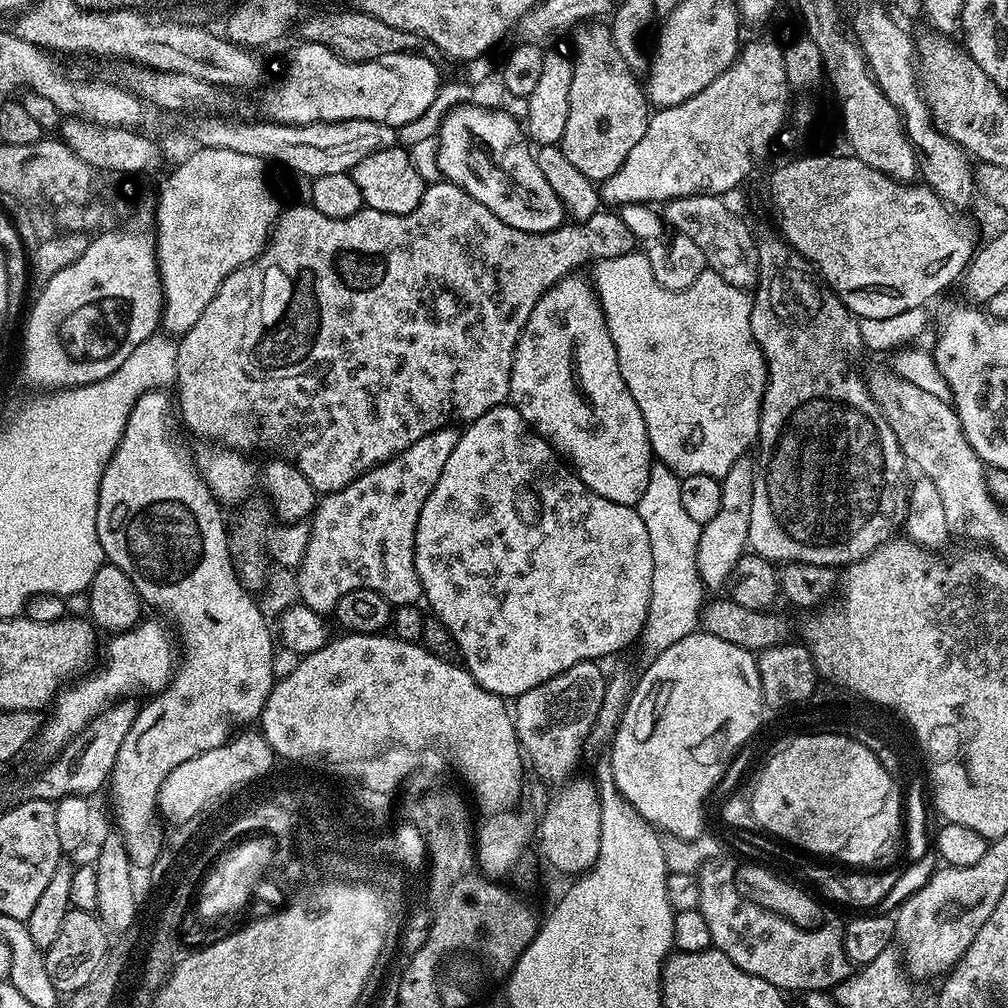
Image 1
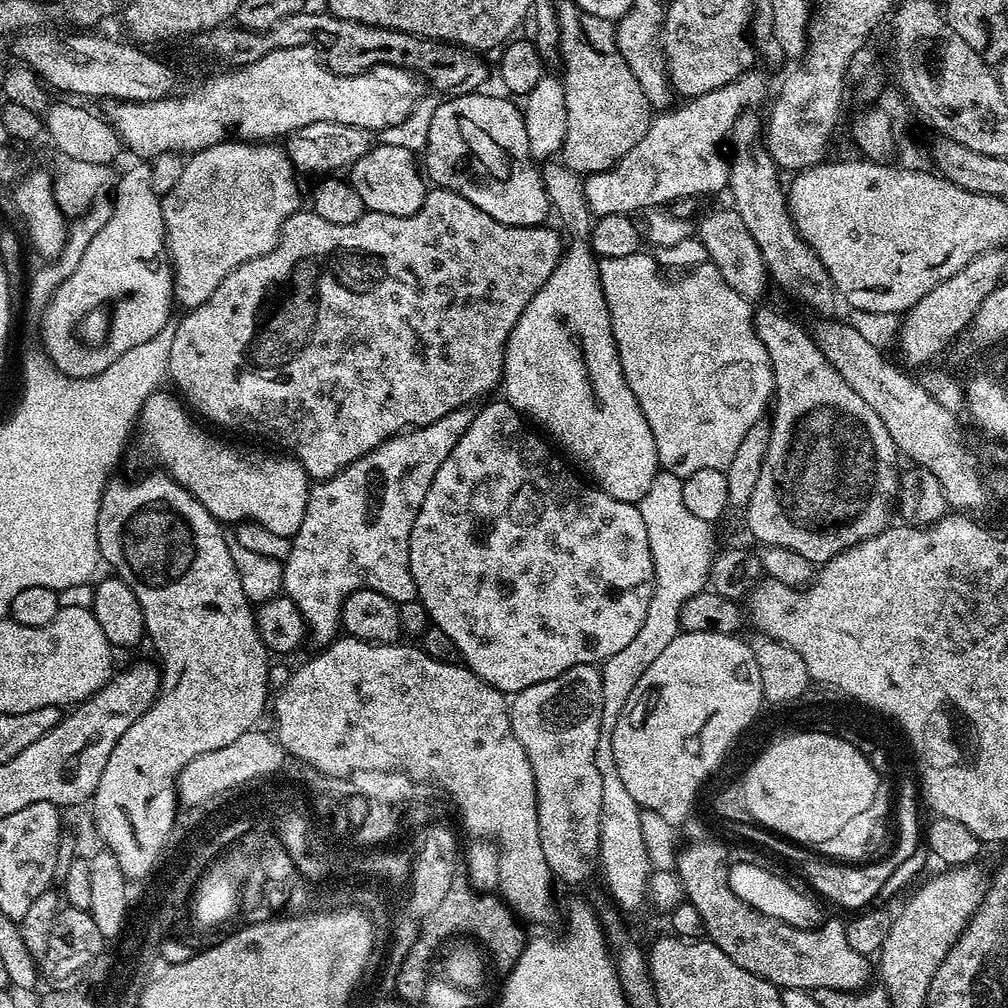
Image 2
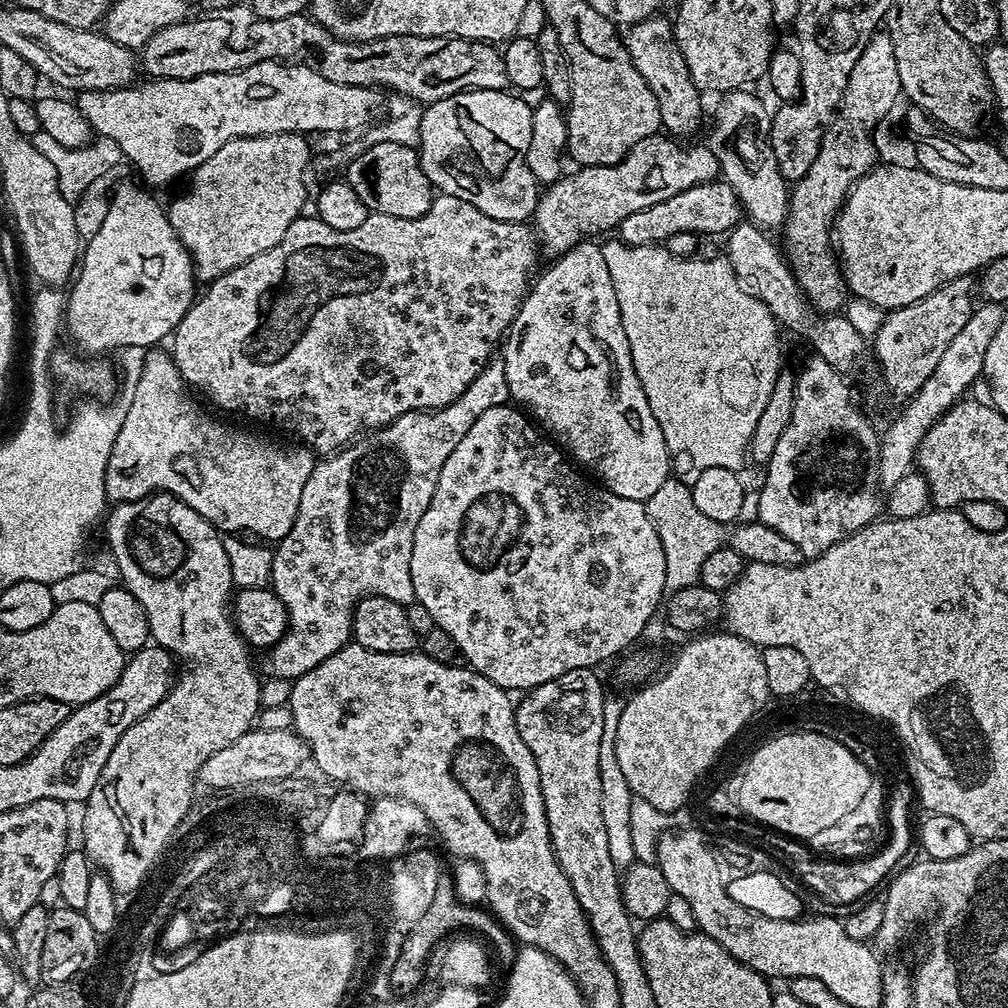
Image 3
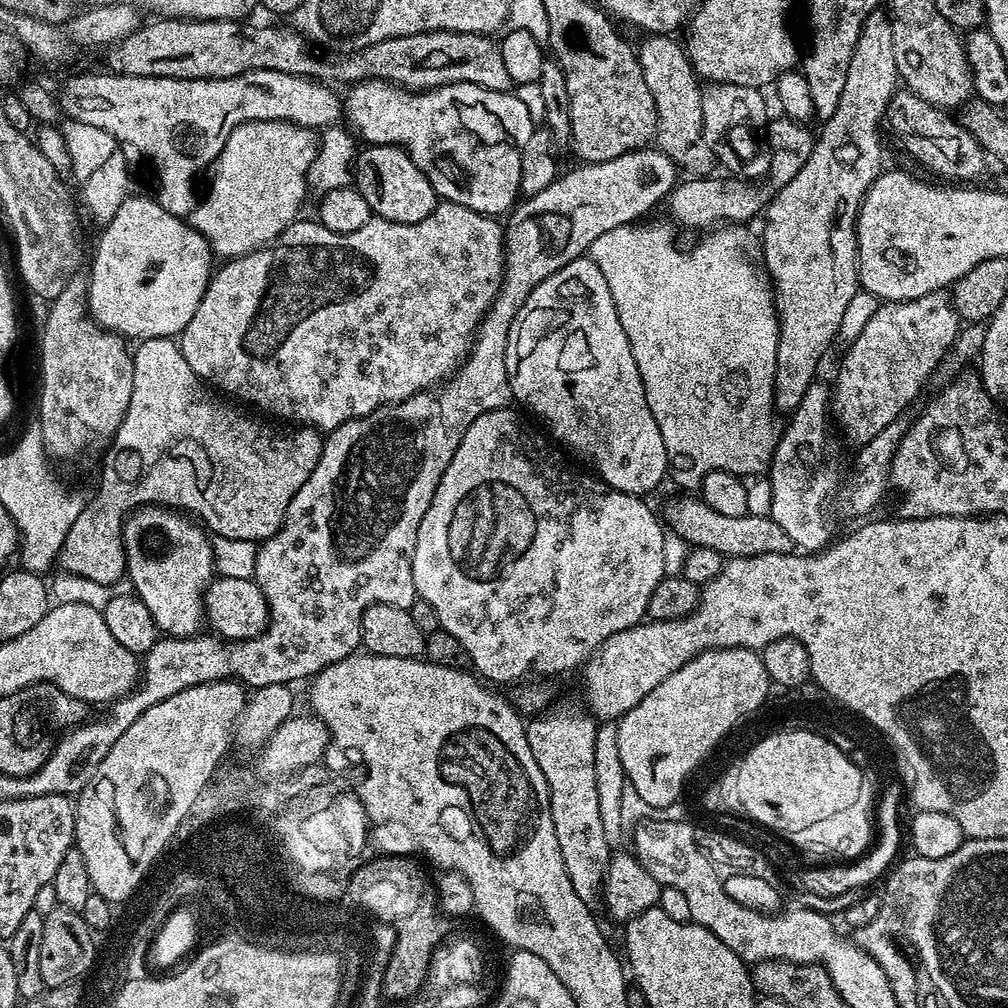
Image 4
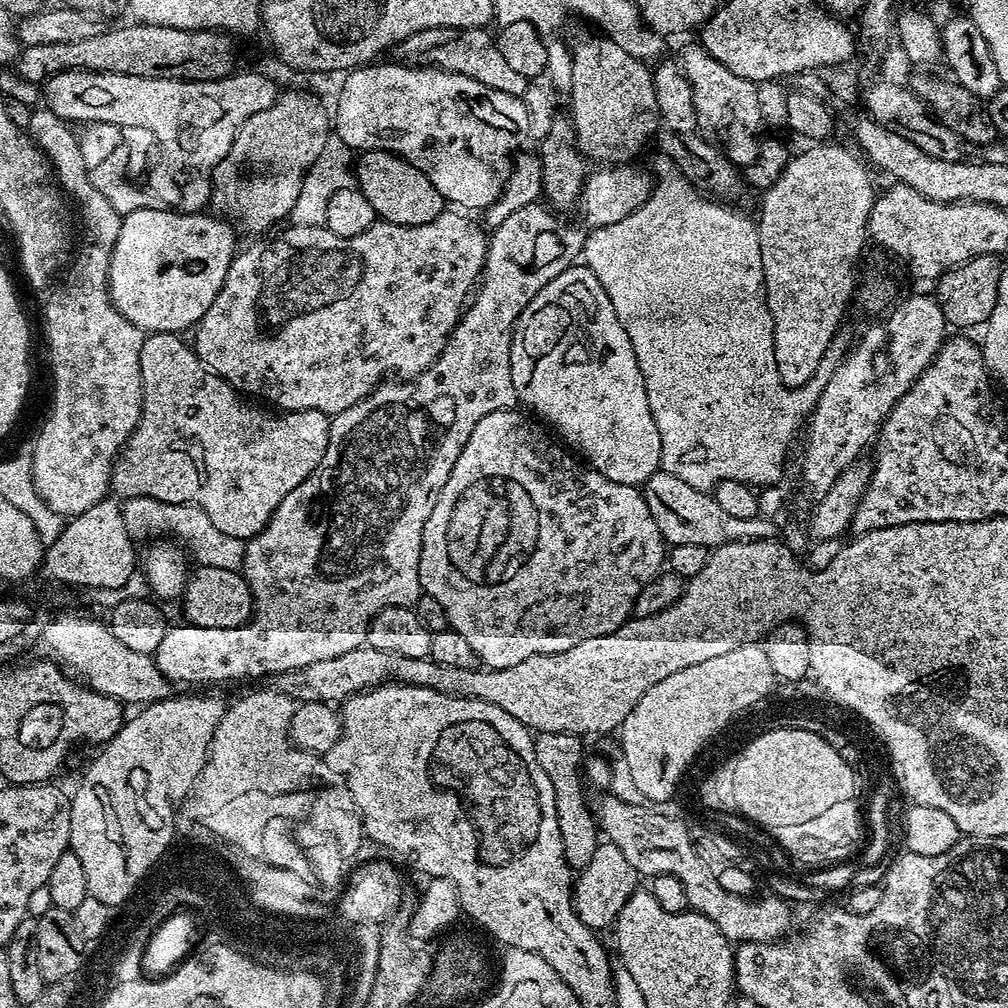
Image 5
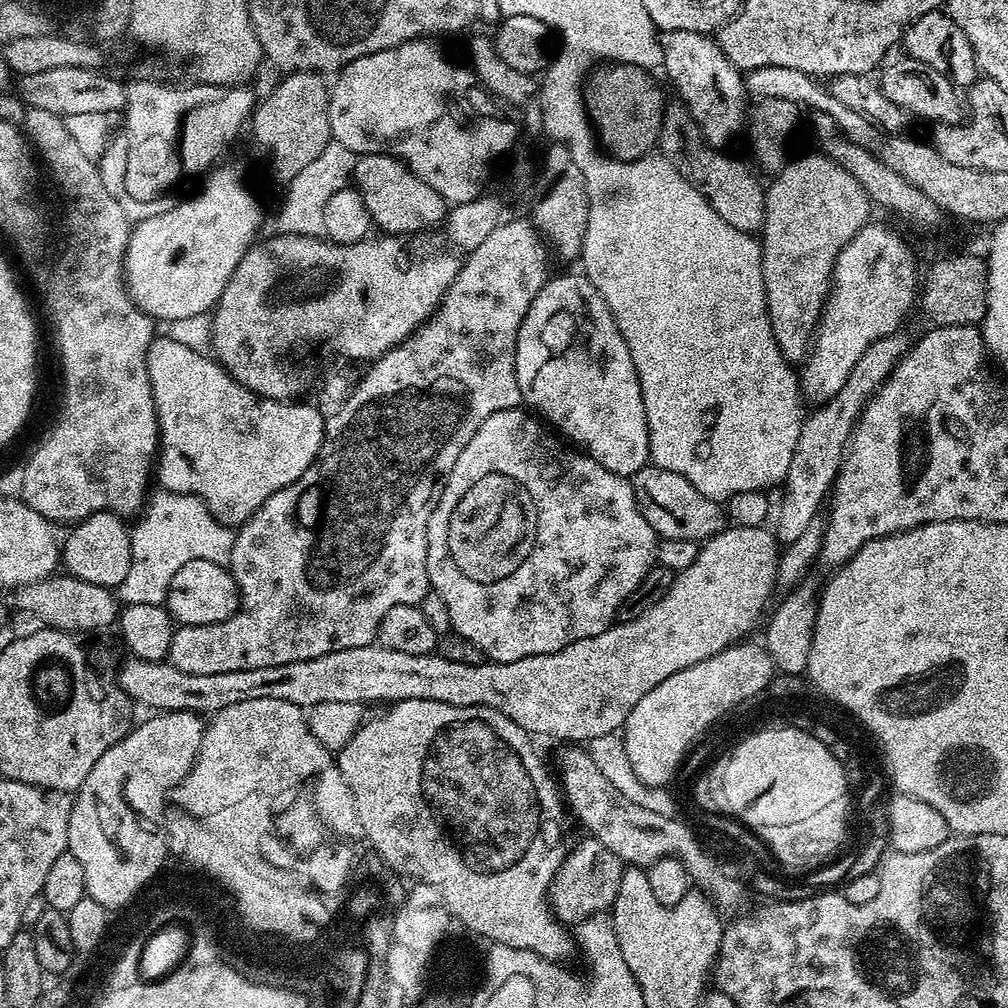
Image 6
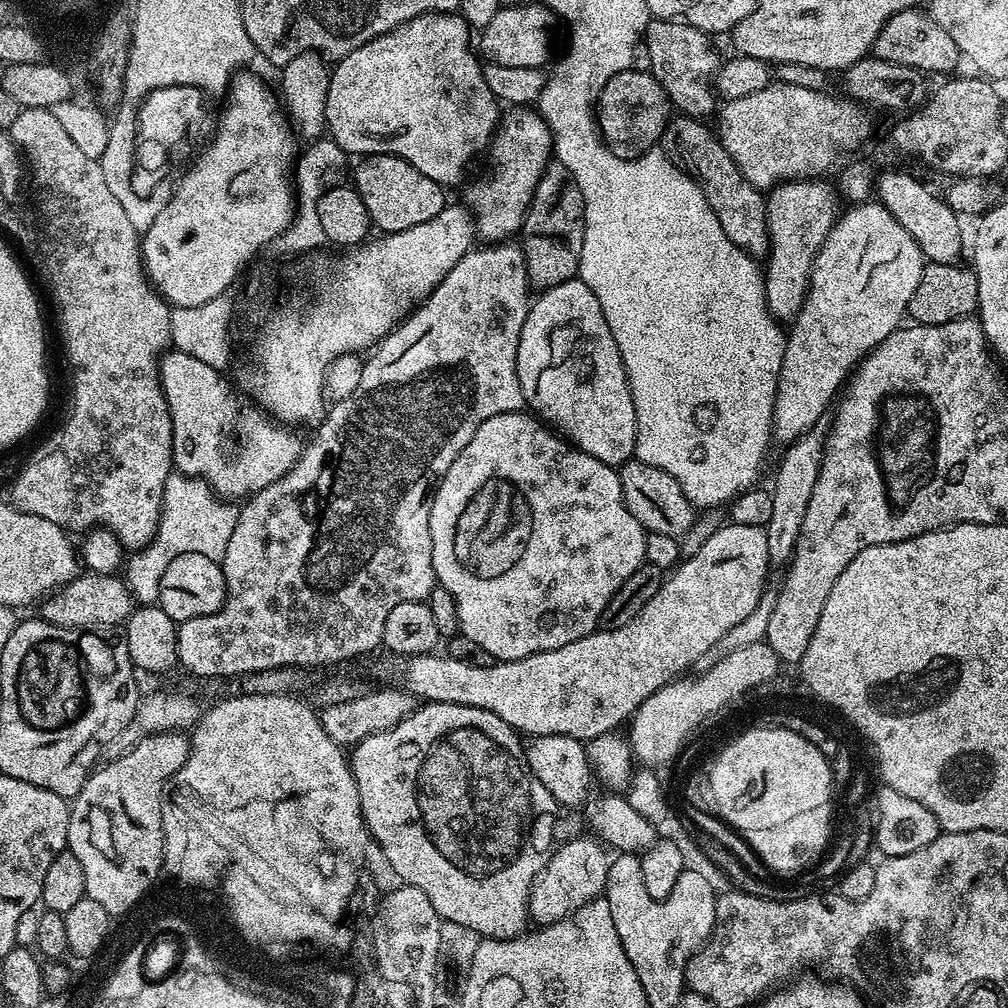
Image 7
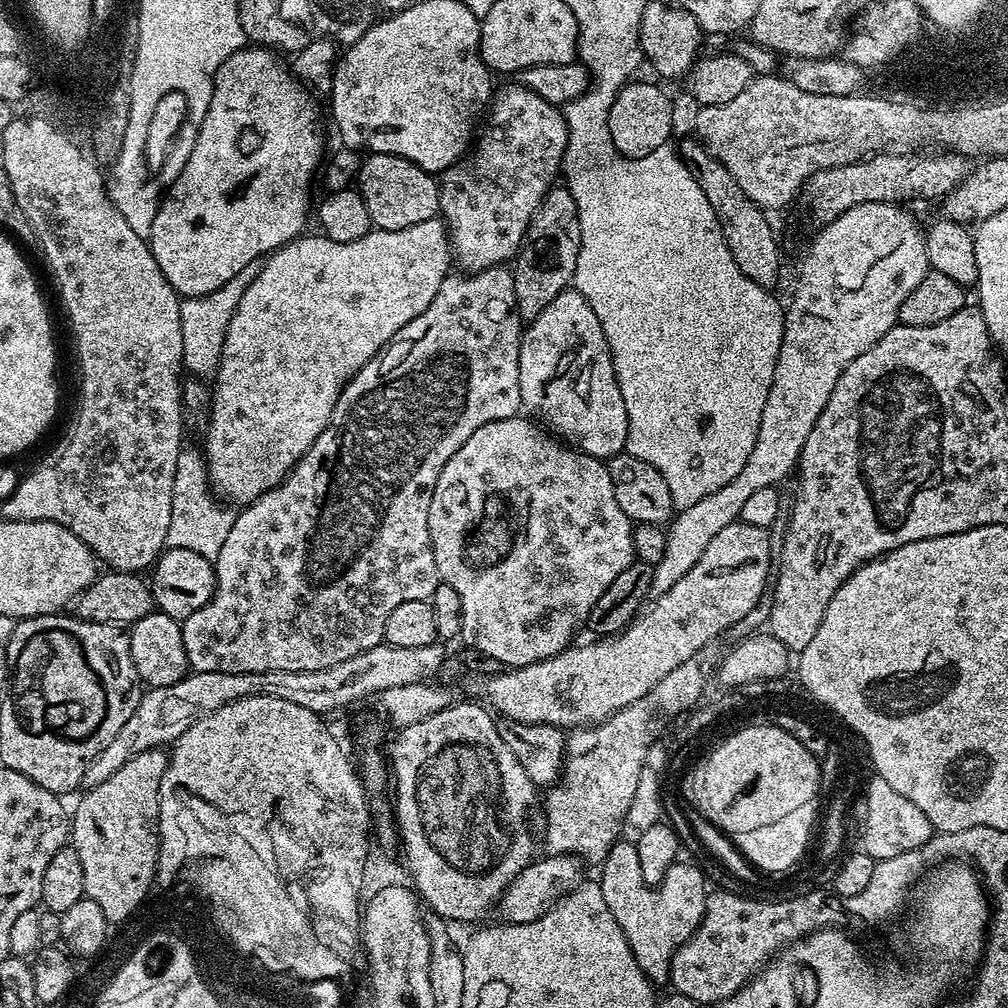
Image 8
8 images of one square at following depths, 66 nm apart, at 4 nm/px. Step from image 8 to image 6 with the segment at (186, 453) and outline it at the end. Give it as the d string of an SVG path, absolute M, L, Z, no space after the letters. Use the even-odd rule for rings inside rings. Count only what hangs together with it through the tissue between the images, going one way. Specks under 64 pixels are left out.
M155 489L147 499L142 515L129 531L129 573L116 589L117 599L124 604L162 606L168 598L170 582L186 562L202 560L226 566L231 563L235 531L214 519L212 512L196 495Z

